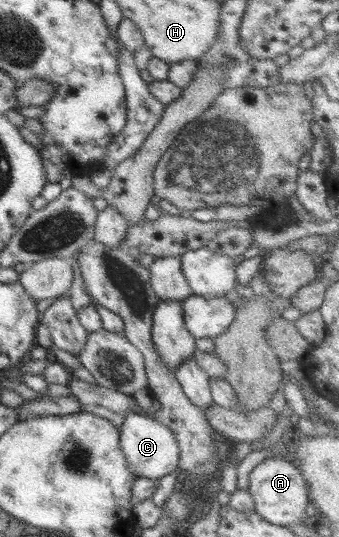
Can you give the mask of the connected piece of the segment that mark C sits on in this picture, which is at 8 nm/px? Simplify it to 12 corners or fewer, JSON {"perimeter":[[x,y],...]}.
{"perimeter":[[129,413],[120,446],[138,477],[179,469],[173,431],[153,413]]}

